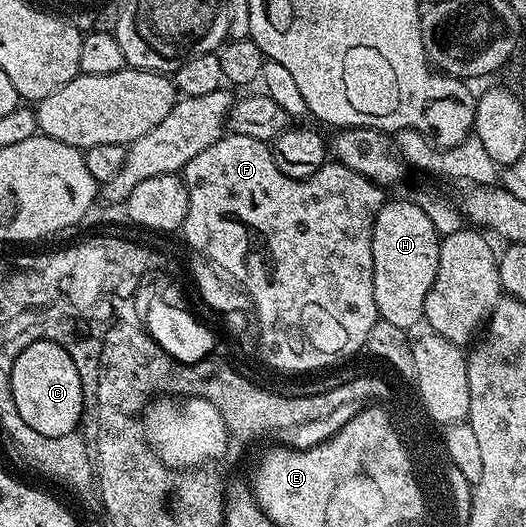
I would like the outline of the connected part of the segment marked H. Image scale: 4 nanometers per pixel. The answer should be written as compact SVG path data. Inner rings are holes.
M387 200L382 204L376 215L376 223L372 227L372 287L376 291L376 307L381 320L405 331L412 330L417 321L423 320L424 299L428 299L428 291L432 291L436 267L440 263L439 240L440 235L436 227L432 227L432 219L428 219L417 200Z

